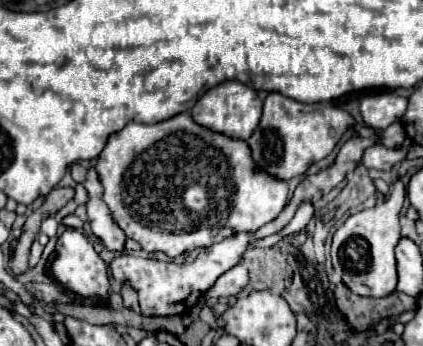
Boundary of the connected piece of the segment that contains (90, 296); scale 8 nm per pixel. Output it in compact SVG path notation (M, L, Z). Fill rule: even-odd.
M67 228L55 244L55 260L49 266L49 274L59 282L59 286L79 298L85 300L93 300L95 304L99 304L99 300L103 300L107 304L107 296L109 296L109 276L107 276L107 264L101 260L101 256L95 252L93 244L85 238L85 234L81 234L75 228Z

